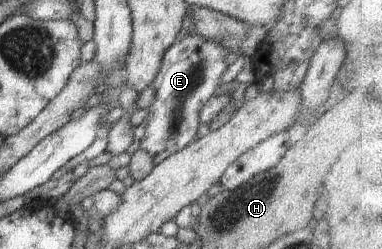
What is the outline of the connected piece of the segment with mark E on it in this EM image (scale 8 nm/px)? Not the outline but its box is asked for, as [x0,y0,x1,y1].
[140,34,228,165]

